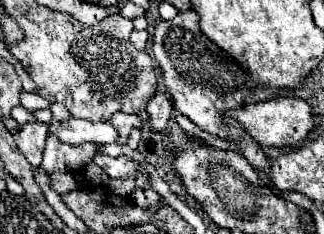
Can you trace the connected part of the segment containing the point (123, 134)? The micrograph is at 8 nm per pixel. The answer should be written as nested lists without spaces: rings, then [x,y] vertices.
[[[116,113],[116,117],[112,117],[110,123],[120,133],[120,141],[118,143],[126,143],[128,137],[130,137],[130,131],[134,127],[142,127],[142,121],[140,121],[138,115],[124,115],[124,113]]]

